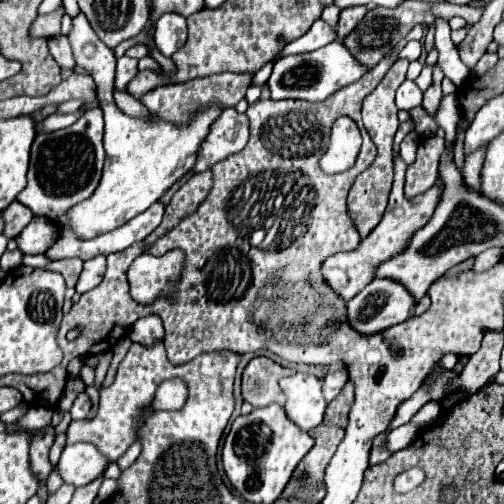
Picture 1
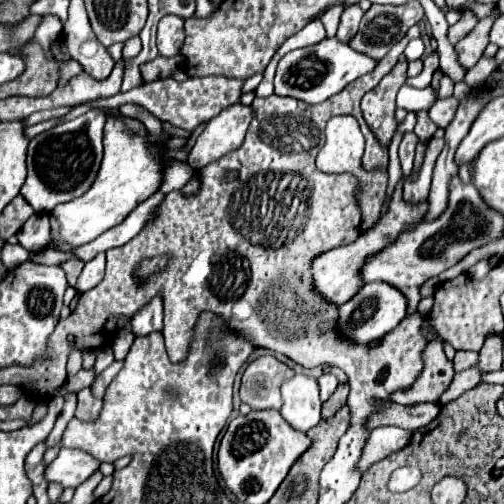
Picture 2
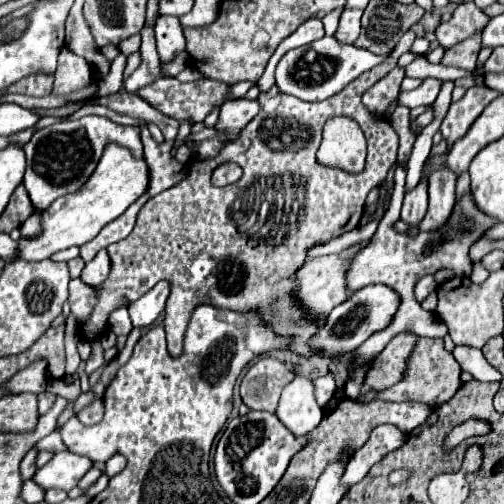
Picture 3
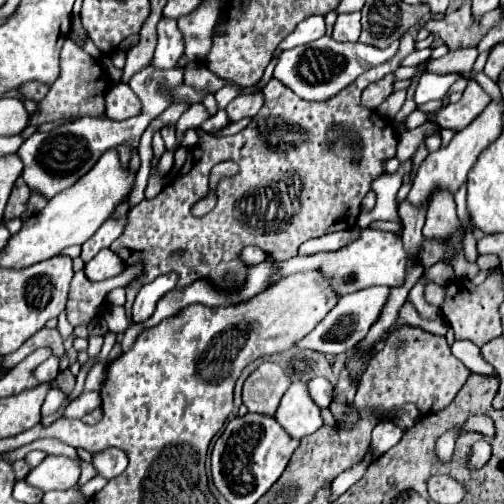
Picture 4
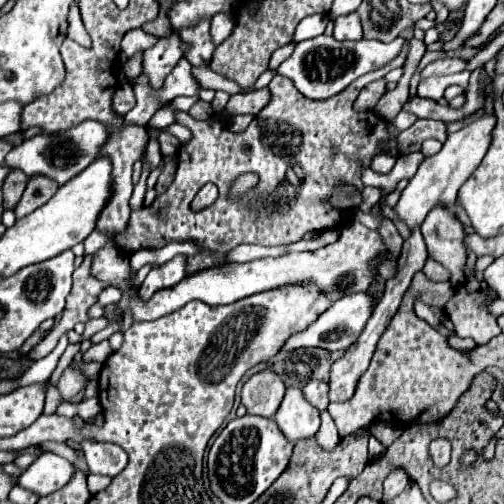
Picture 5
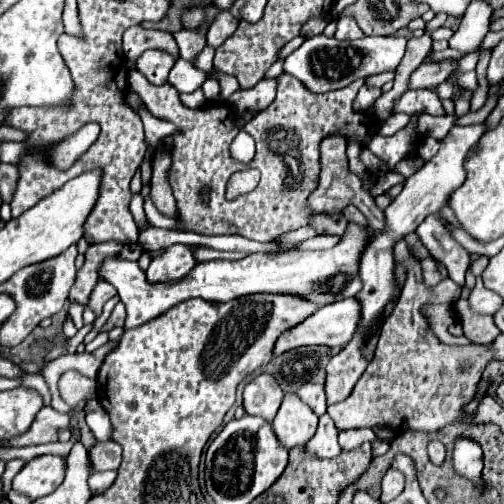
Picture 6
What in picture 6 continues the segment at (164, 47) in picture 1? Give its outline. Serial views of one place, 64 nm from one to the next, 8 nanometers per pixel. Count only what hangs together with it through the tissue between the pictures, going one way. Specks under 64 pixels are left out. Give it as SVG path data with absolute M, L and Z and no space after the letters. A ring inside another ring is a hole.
M148 50L140 56L140 60L136 62L140 74L144 74L148 78L148 82L152 82L154 86L162 86L168 80L168 72L174 66L176 60L172 60L172 56L168 56L168 52L160 52L160 50Z

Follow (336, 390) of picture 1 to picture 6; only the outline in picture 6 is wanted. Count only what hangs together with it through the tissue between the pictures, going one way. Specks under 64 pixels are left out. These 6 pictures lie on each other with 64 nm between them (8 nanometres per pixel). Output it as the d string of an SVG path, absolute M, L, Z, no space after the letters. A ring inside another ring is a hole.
M306 382L298 388L298 396L318 414L322 416L326 412L326 396L324 396L324 386L322 384L314 384L314 382Z

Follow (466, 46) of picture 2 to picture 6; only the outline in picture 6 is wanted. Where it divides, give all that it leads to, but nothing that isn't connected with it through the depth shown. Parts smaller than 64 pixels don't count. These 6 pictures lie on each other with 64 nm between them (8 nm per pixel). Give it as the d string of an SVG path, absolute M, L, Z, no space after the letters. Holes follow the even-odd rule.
M436 62L436 64L422 64L412 76L410 76L410 90L418 88L430 88L438 86L452 74L452 62Z

